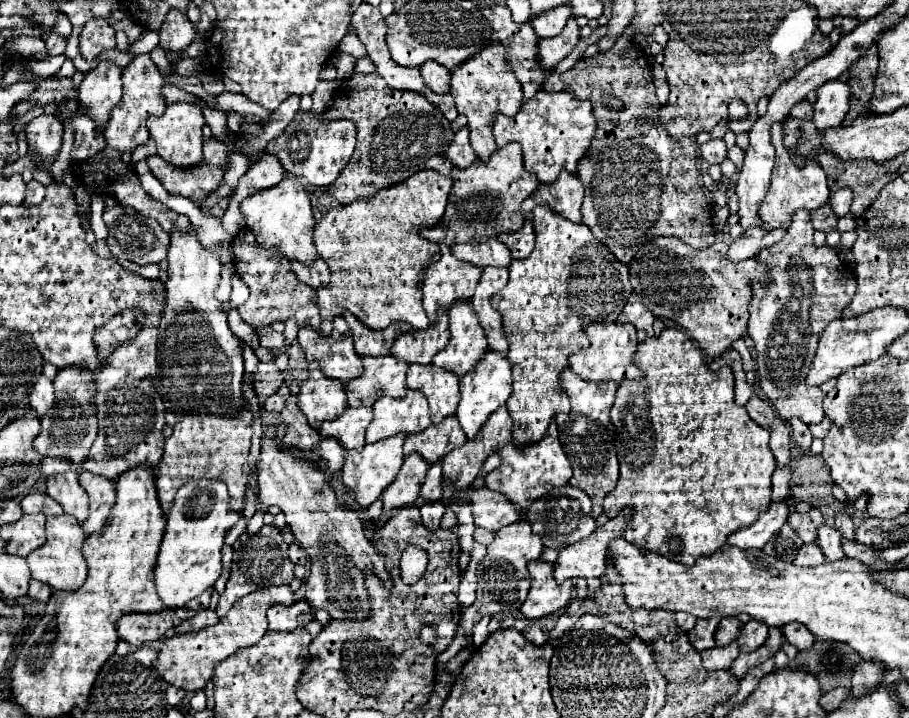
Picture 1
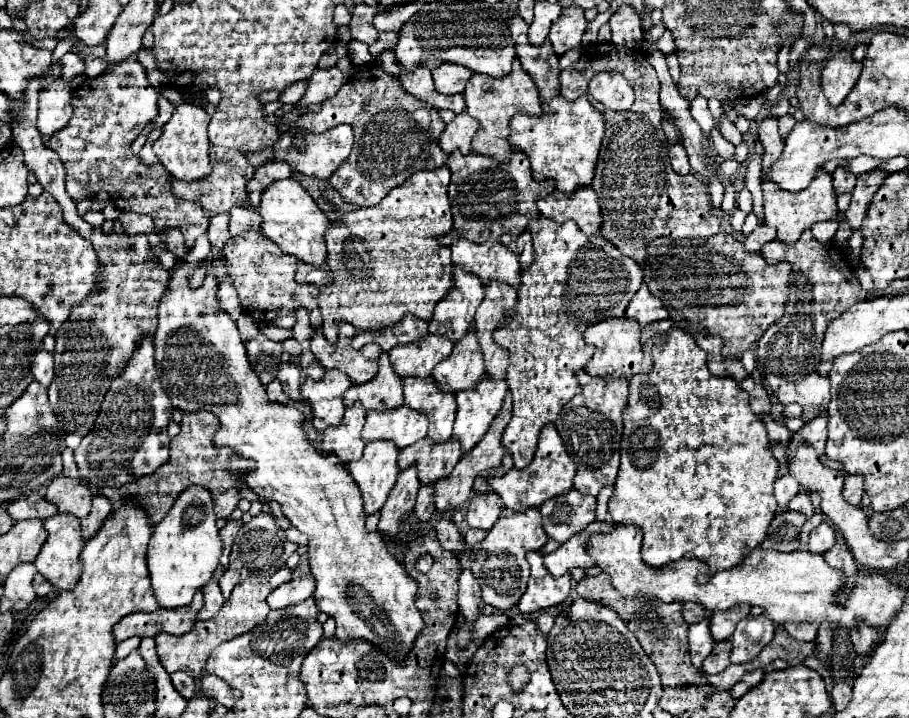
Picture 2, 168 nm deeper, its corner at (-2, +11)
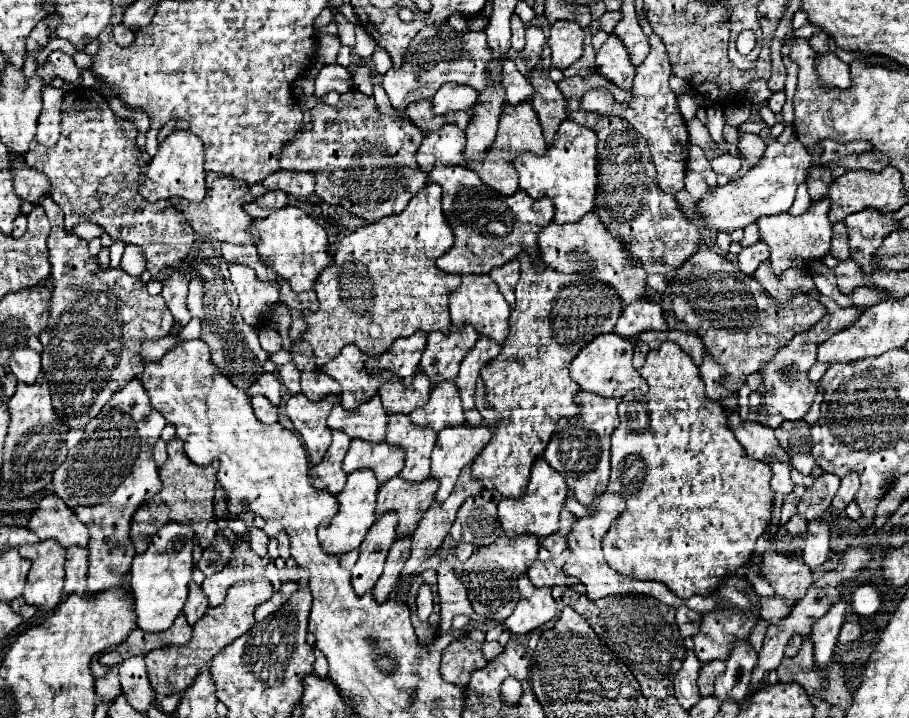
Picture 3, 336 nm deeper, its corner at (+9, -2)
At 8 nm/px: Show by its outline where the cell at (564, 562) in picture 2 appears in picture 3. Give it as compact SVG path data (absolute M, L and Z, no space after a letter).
M535 562L535 564L529 568L529 572L527 572L529 580L531 580L537 588L547 582L547 574L543 574L543 570L545 570L545 566L541 566L541 562Z

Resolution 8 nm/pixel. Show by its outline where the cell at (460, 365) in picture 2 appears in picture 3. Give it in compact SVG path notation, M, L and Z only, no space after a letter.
M437 384L431 390L429 400L411 412L411 420L419 426L433 426L435 432L443 430L445 426L455 426L465 422L461 396L457 392L457 384Z

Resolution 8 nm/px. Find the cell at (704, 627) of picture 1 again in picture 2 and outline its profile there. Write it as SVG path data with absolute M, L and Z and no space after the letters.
M704 619L704 623L696 623L690 627L688 631L688 641L690 641L690 659L692 665L702 671L702 661L712 653L714 649L714 639L710 635L710 627L708 627L708 619Z

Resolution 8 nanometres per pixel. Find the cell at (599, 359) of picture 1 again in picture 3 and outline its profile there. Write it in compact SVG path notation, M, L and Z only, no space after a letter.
M615 332L601 334L593 342L589 342L573 358L573 362L571 362L573 380L581 386L581 390L587 390L587 392L593 392L593 394L599 394L599 396L623 398L633 388L639 388L639 390L647 392L647 382L633 368L631 356L633 356L633 344L627 338L617 336Z

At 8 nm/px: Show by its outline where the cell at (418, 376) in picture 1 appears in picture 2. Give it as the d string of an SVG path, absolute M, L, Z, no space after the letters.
M430 377L404 379L404 405L428 415L428 439L432 443L446 443L452 437L456 397L440 395Z

